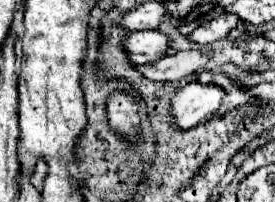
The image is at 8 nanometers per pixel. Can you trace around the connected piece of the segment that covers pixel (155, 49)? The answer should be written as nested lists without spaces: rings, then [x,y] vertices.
[[[159,30],[131,32],[125,40],[125,50],[129,52],[129,60],[137,66],[155,64],[169,50],[169,36]]]

